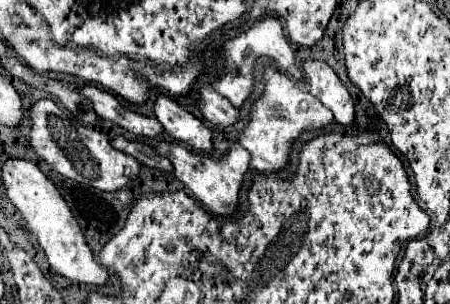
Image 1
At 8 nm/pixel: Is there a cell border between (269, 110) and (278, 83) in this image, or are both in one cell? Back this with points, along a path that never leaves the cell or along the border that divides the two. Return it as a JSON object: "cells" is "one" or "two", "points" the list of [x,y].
{"cells":"one","points":[[273,97]]}

